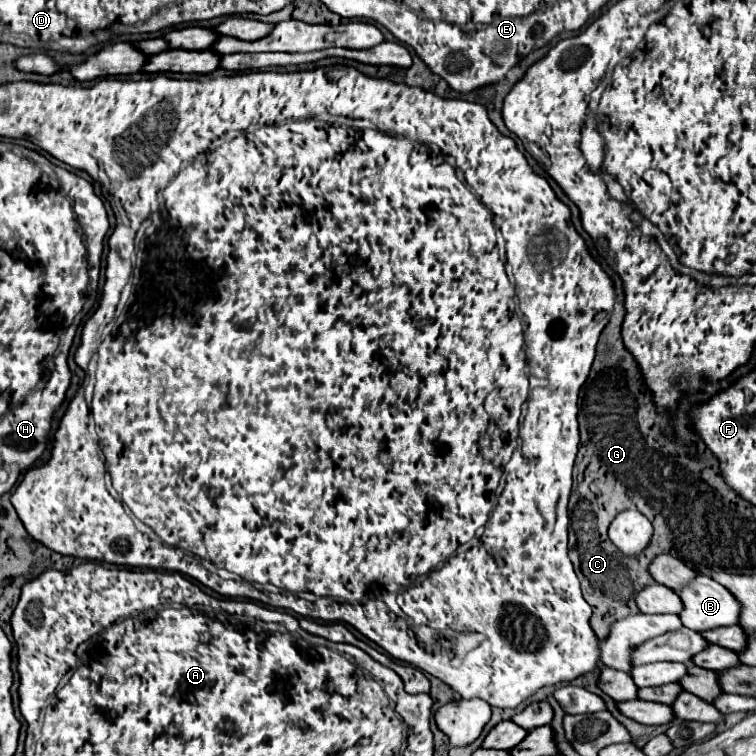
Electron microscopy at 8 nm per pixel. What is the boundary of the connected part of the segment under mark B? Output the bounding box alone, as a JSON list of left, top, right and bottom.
[680,575,740,631]

